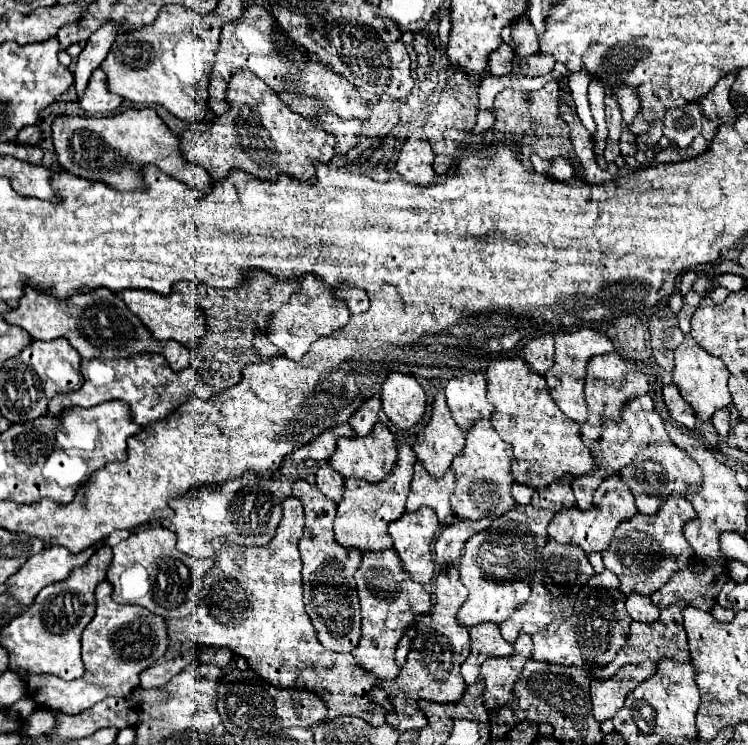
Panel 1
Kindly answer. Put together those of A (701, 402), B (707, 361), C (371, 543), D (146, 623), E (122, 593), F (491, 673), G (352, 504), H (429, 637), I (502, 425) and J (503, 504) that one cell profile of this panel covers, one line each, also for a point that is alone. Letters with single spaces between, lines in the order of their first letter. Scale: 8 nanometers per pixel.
A B
C G
D
E
F
H
I
J

